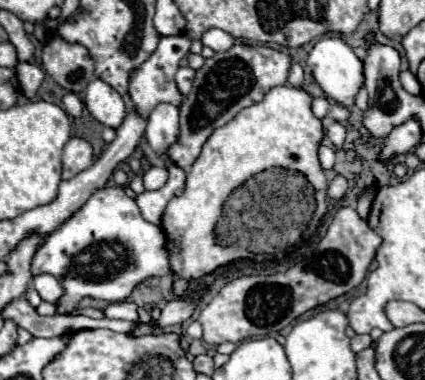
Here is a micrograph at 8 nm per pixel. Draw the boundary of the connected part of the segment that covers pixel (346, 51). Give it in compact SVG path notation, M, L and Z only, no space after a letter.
M340 35L322 37L320 41L316 41L316 45L312 47L306 63L312 69L312 75L314 75L316 83L324 89L328 99L334 99L336 103L342 103L346 107L350 107L354 103L354 95L358 93L360 85L364 83L362 61L354 55L352 47Z

